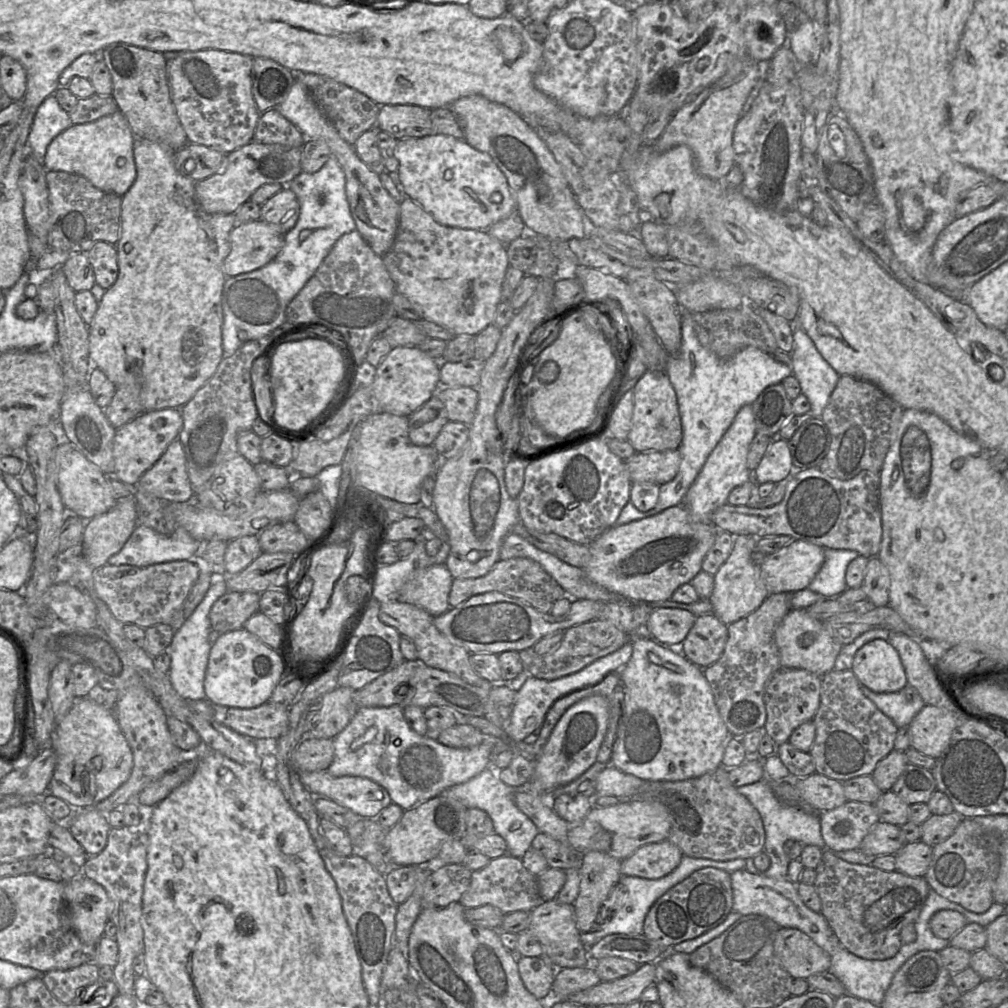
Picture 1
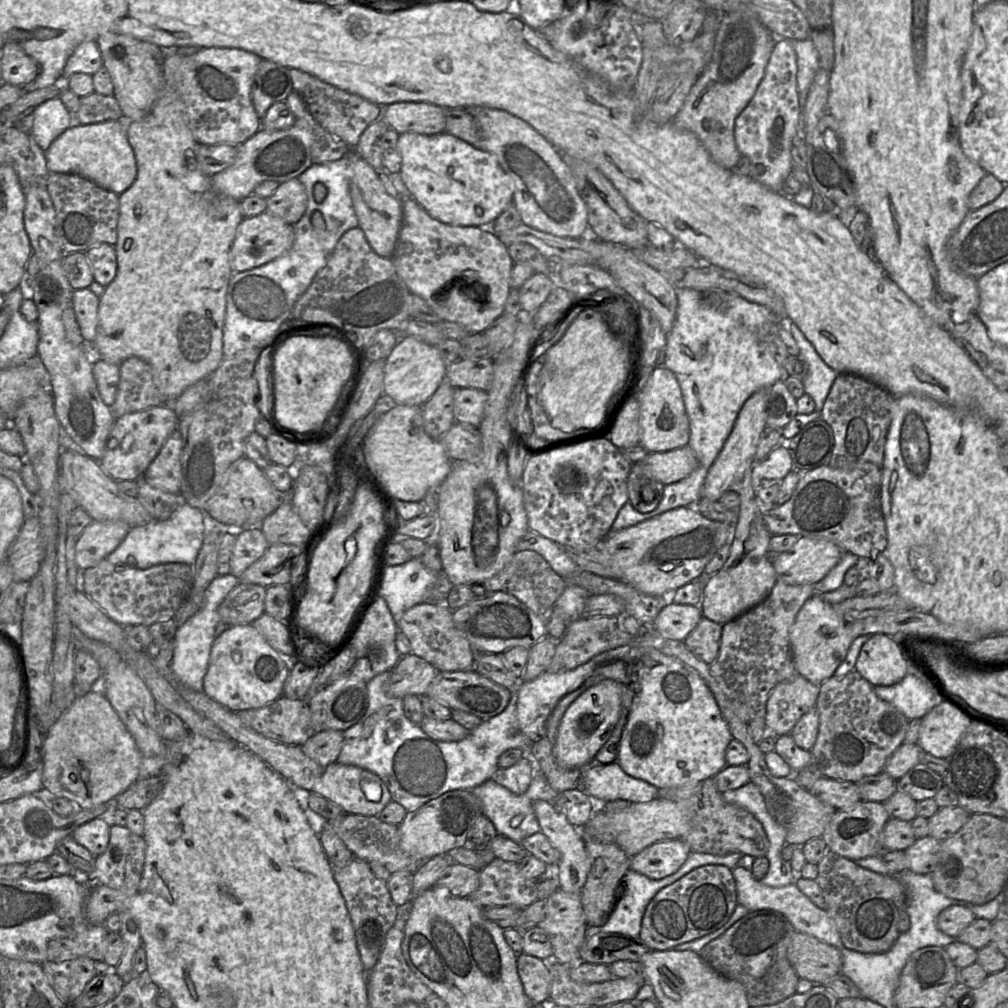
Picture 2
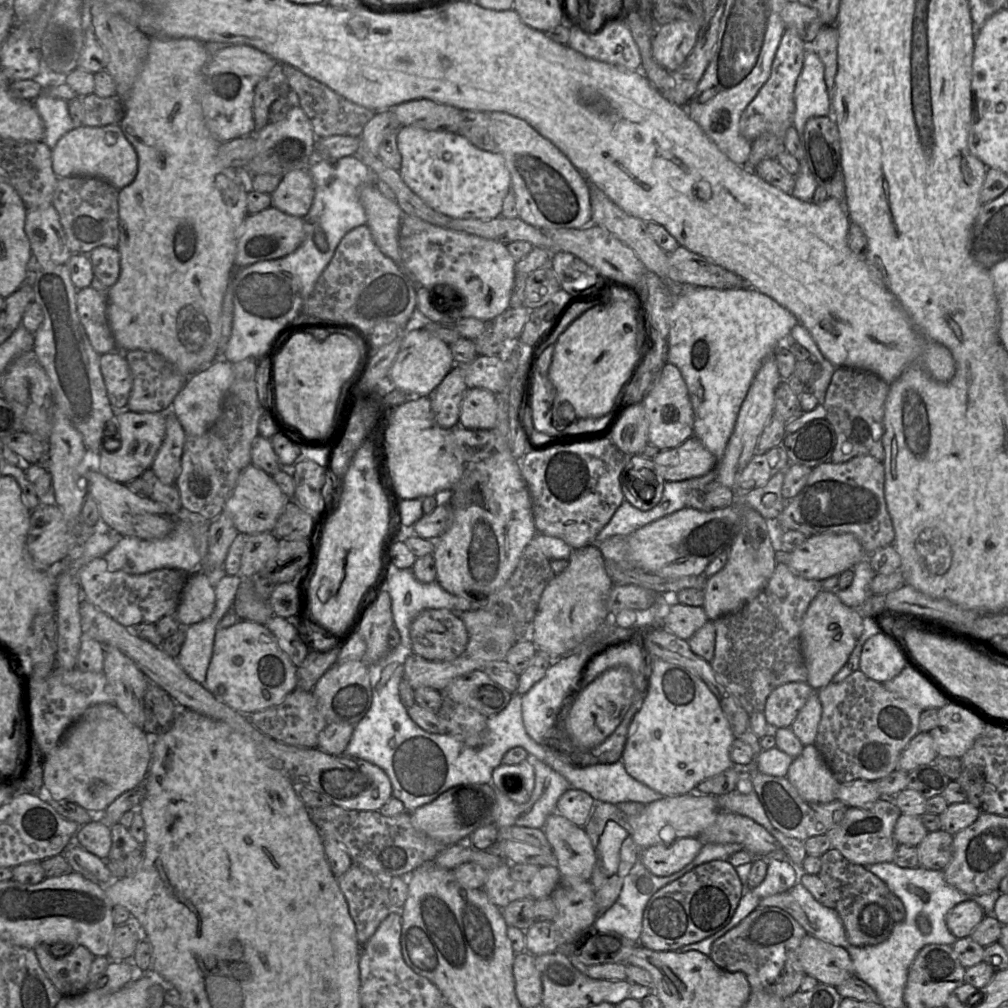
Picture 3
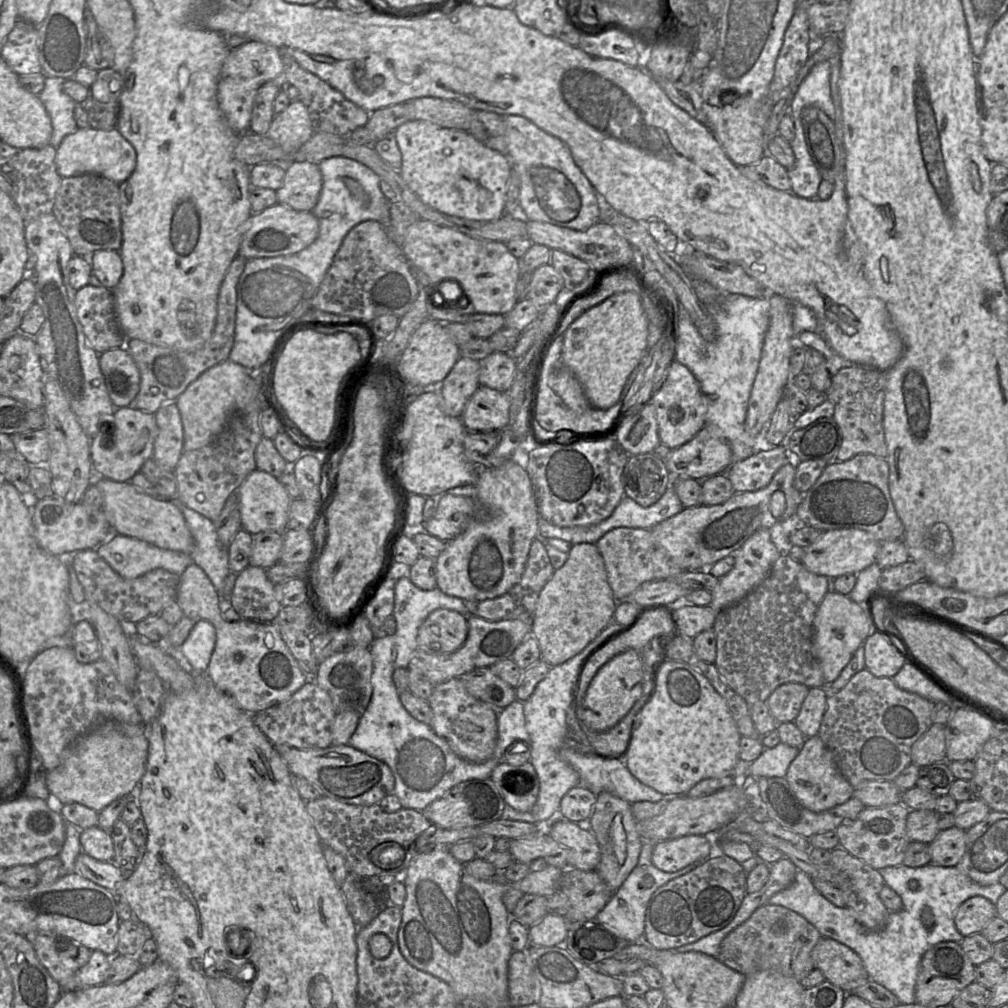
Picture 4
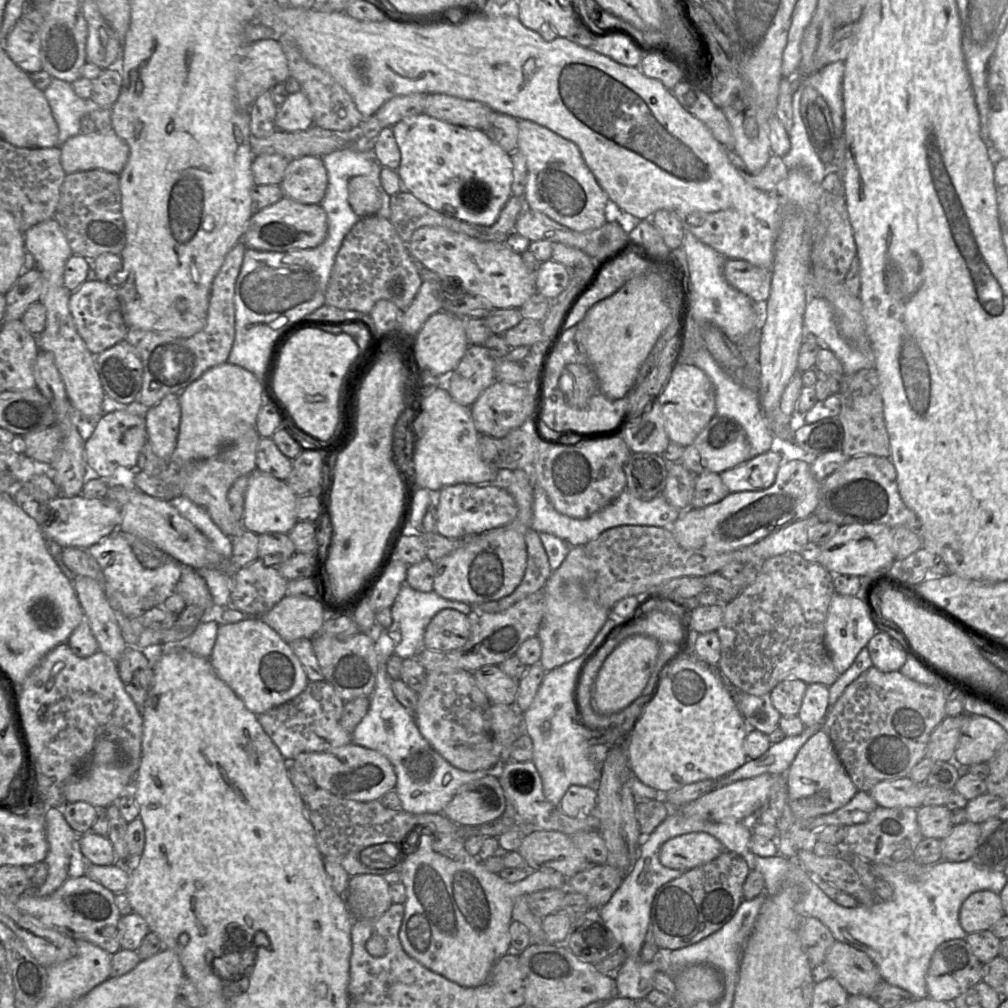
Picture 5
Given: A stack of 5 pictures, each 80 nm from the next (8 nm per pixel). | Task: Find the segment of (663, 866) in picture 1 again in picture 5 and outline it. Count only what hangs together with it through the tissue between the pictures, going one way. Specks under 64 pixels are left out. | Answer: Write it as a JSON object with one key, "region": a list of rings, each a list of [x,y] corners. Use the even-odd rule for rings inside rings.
{"region":[[[692,832],[666,841],[660,850],[660,863],[674,870],[691,870],[725,851],[719,840],[705,832]]]}

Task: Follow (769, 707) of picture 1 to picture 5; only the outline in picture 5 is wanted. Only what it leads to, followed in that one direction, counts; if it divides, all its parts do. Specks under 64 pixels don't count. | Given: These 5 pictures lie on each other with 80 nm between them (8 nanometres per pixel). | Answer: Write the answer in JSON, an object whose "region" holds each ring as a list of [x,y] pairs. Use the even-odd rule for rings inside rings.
{"region":[[[786,679],[775,686],[770,696],[773,706],[781,716],[798,715],[807,685],[799,679]]]}

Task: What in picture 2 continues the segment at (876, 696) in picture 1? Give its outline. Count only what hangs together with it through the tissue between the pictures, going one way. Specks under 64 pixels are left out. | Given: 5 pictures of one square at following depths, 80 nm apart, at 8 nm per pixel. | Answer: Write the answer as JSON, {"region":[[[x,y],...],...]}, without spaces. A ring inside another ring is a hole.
{"region":[[[911,673],[892,686],[874,686],[874,692],[881,700],[895,706],[909,720],[922,718],[941,703],[929,683]]]}

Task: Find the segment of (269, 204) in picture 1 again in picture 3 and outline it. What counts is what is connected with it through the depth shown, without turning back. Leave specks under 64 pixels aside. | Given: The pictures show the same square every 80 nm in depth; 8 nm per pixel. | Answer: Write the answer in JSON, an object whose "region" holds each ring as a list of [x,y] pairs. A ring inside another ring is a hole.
{"region":[[[294,169],[287,172],[270,195],[271,206],[293,216],[305,216],[315,195],[309,170]]]}

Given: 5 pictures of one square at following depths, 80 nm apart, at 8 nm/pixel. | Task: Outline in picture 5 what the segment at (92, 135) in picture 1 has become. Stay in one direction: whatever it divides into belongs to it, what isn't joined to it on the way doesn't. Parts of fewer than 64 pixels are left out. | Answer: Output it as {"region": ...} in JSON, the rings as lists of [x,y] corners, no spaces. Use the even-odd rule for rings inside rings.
{"region":[[[114,131],[79,133],[60,146],[66,174],[100,169],[120,174],[129,157],[129,147]]]}

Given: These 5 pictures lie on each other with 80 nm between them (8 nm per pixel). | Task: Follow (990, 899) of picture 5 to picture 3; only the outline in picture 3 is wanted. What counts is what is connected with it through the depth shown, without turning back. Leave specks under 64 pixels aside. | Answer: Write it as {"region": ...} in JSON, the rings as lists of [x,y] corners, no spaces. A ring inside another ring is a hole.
{"region":[[[973,900],[964,901],[953,907],[945,921],[949,931],[958,939],[970,936],[973,929],[986,916],[983,908]]]}

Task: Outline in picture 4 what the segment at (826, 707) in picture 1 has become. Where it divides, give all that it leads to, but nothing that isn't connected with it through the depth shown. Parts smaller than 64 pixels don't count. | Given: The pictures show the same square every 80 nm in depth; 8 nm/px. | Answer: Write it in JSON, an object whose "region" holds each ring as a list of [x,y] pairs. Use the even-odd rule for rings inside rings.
{"region":[[[863,669],[840,691],[828,694],[827,708],[818,735],[832,753],[840,772],[853,788],[863,781],[893,781],[911,764],[912,745],[933,724],[931,715],[934,707],[934,702],[899,688],[892,678],[879,678]]]}

